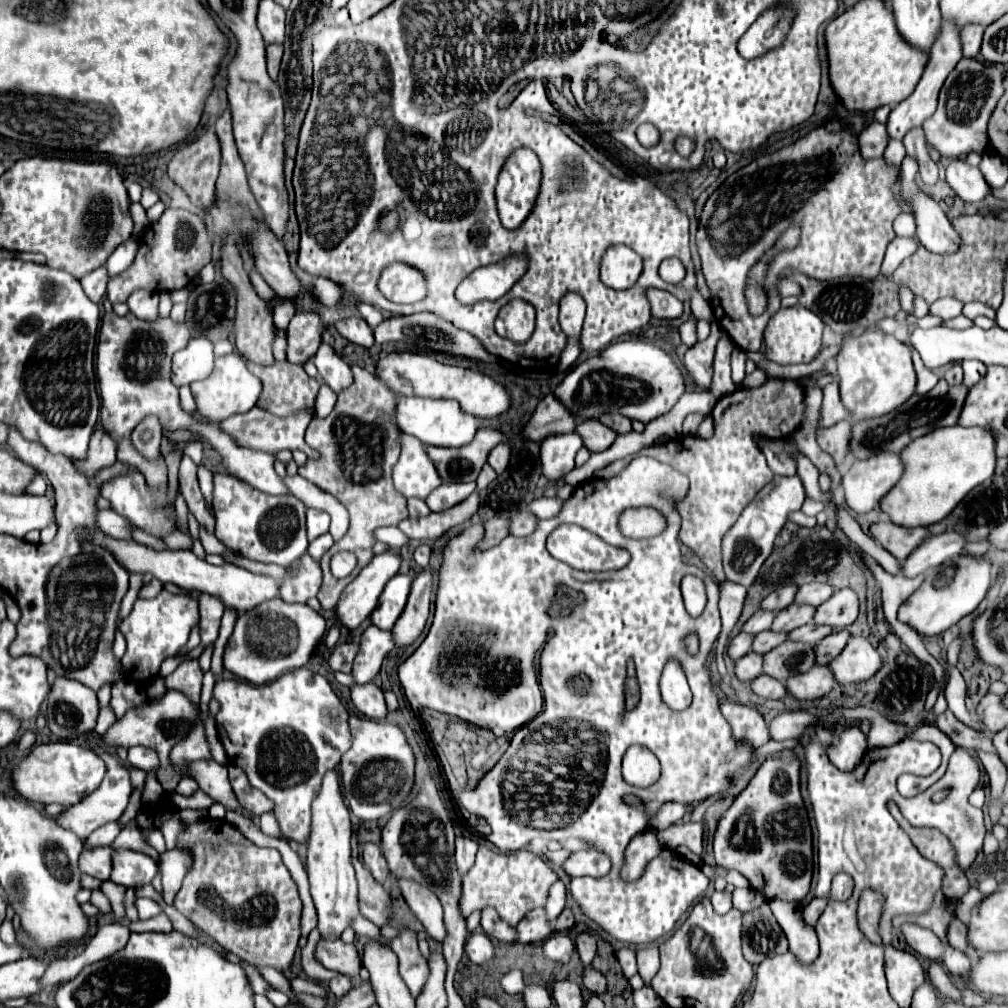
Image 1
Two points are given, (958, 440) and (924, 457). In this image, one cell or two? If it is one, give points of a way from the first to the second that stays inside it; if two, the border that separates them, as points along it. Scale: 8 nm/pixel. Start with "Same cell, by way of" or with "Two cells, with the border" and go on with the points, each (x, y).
Same cell, by way of (941, 440)

